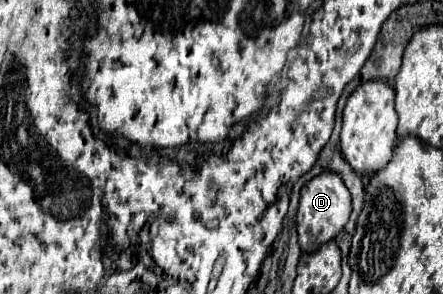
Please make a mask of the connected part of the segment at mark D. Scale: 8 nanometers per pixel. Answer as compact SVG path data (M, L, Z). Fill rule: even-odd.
M324 171L318 177L310 179L300 191L300 207L298 207L298 215L296 215L296 227L298 227L302 251L310 253L318 245L334 239L344 229L344 225L348 223L350 211L352 211L350 193L348 193L346 185L342 185L342 179L338 177L338 173ZM310 235L316 237L312 243L310 243Z

